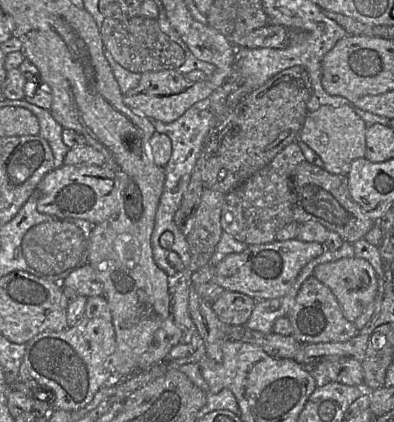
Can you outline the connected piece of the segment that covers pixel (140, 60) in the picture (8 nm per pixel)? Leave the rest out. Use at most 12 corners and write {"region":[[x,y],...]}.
{"region":[[104,19],[104,50],[134,73],[177,70],[182,47],[157,19]]}

